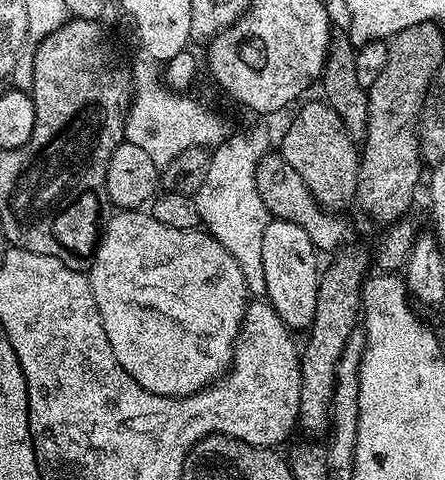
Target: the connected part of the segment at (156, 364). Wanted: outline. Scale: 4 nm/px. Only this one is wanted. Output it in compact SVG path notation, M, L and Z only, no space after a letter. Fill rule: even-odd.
M117 211L114 214L113 218L110 216L104 222L97 248L94 249L91 258L93 266L87 269L91 300L97 306L101 316L107 343L111 343L111 351L115 351L115 359L119 359L119 367L123 367L123 371L127 371L127 375L131 375L131 379L135 379L139 387L164 397L190 397L192 393L197 393L212 385L233 364L233 344L237 341L237 334L241 331L241 320L245 317L247 304L243 271L239 263L235 263L235 259L231 259L229 252L207 231L202 231L200 228L167 227L167 223L159 223L159 219L155 219L152 212L149 211Z

